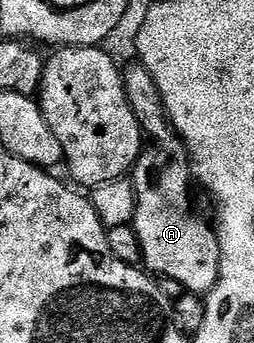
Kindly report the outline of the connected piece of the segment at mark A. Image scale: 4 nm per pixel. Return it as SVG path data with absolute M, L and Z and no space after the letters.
M132 61L128 67L122 68L122 73L129 105L143 131L144 140L149 144L144 146L133 168L133 226L141 241L142 266L163 279L181 281L184 292L206 296L219 280L219 239L208 220L206 223L201 216L191 212L193 176L187 148L168 120L161 89L157 89L157 81L149 77L149 69Z

